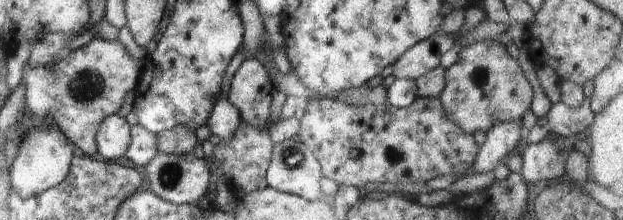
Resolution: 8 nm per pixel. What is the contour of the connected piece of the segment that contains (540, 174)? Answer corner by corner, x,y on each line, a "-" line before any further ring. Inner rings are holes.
588,130
570,138
561,137
556,133
548,133
547,137
539,142
527,145
521,155
523,157
521,176
527,185
534,185
534,183
540,183
540,181
554,181
554,179
564,176
568,154
574,149
576,142
583,138
582,134
587,138
589,137

